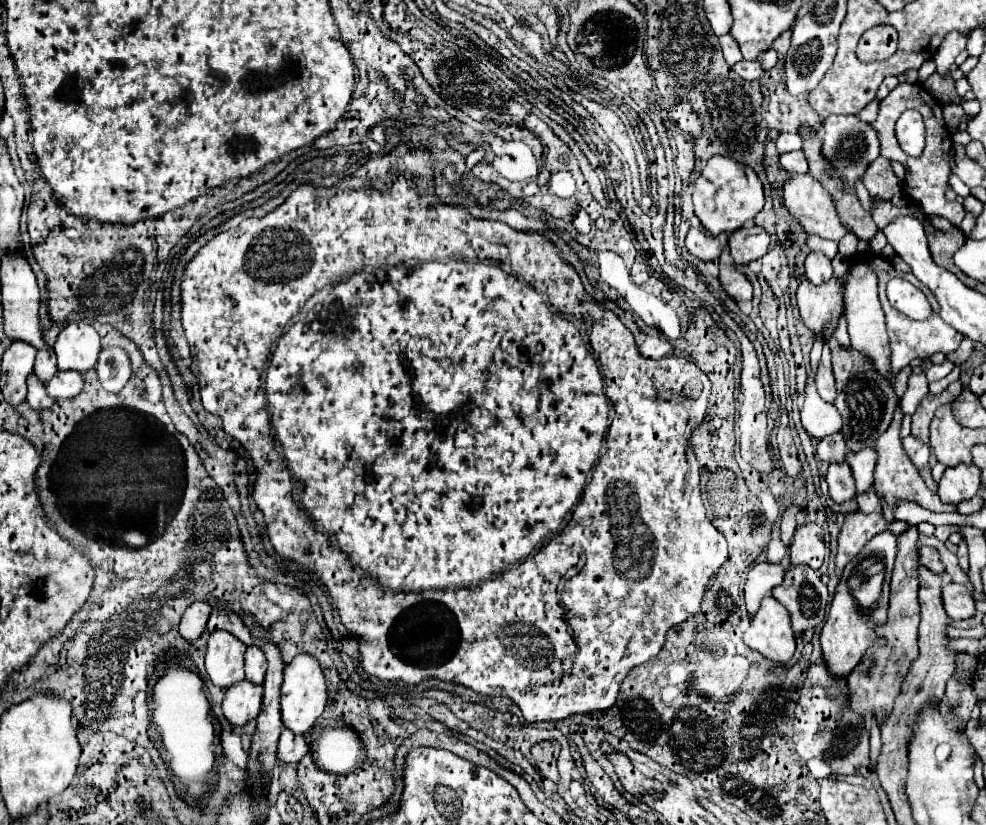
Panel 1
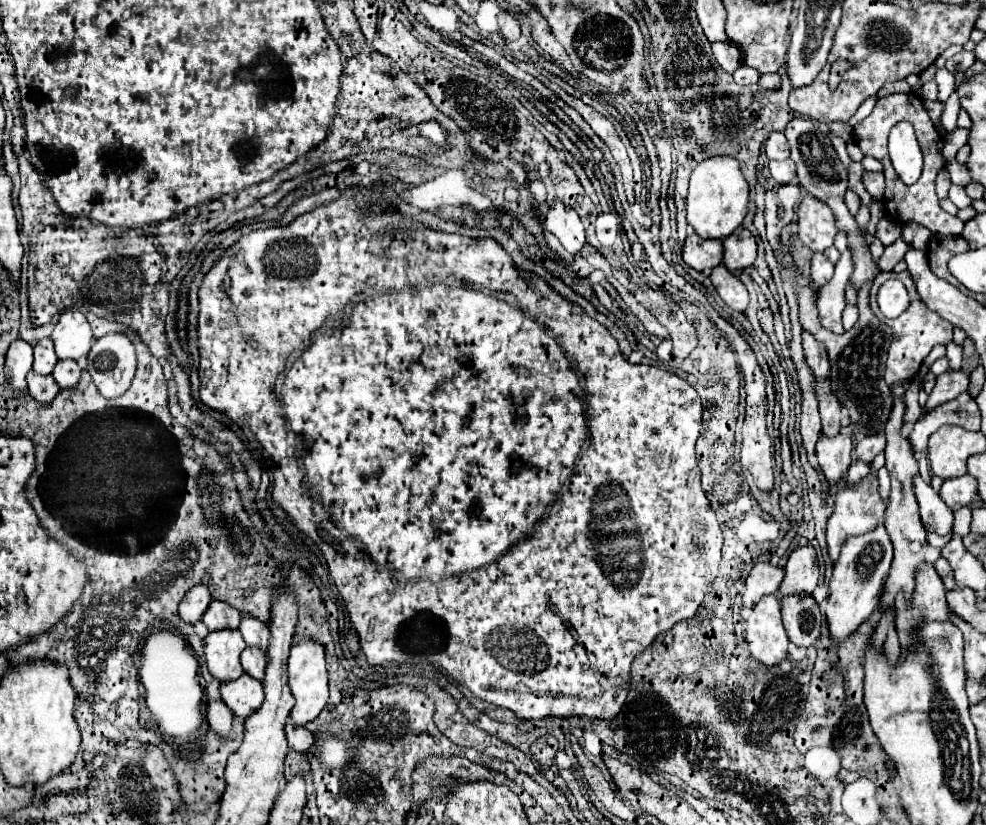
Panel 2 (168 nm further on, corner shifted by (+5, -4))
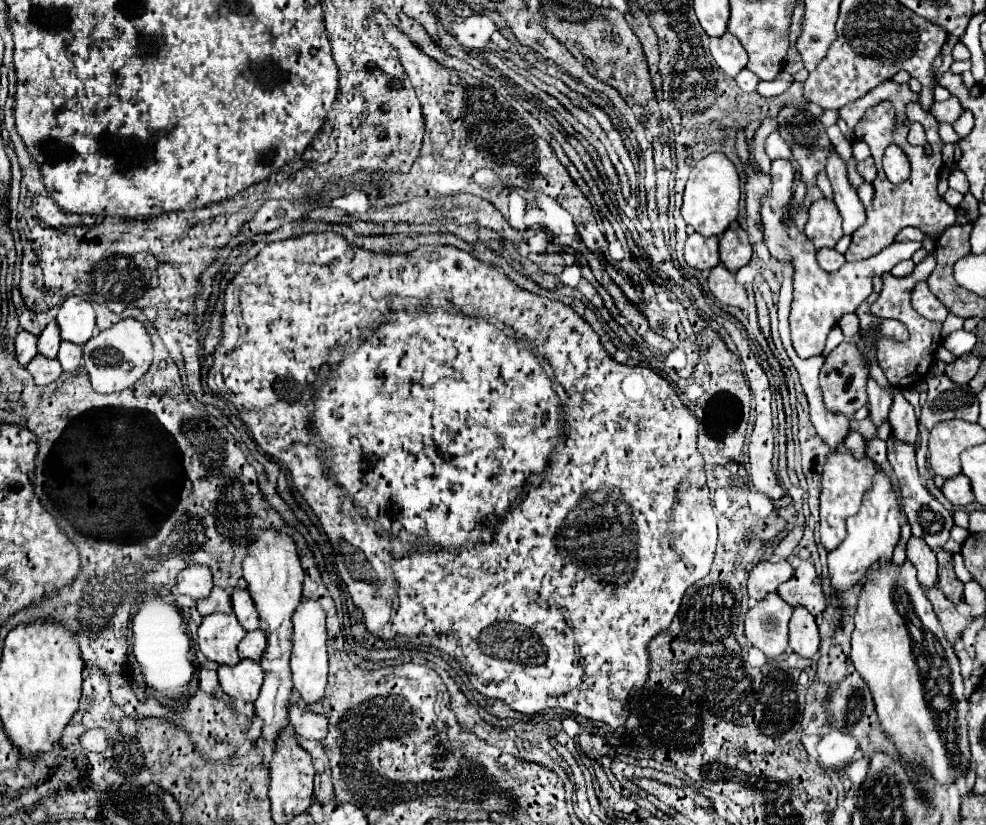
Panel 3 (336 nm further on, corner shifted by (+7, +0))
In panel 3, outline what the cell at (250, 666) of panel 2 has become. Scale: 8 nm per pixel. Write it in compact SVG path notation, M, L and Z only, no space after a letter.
M262 631L246 633L246 637L238 645L240 659L250 659L250 661L256 661L256 663L260 661L264 649L266 649L266 637L264 637Z

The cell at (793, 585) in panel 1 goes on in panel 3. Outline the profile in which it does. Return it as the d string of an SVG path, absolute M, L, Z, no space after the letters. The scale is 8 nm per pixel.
M802 605L794 607L792 611L790 647L794 653L802 657L814 657L820 647L820 635L818 635L818 625L814 621L814 615Z

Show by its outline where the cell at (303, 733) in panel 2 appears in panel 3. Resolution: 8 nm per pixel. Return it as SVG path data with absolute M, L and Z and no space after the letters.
M290 705L290 725L294 727L296 735L304 739L322 741L328 733L328 719L324 715L300 709L298 705Z

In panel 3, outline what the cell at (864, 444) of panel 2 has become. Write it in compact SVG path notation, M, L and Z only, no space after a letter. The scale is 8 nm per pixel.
M868 379L868 409L870 409L870 419L874 421L876 427L880 427L888 419L888 409L892 405L892 399L884 389L876 385L874 379Z

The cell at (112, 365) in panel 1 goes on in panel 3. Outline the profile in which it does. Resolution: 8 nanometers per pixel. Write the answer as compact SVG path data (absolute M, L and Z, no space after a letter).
M132 317L118 321L110 329L96 333L84 345L84 367L90 375L92 389L98 393L118 393L134 385L152 363L152 345L146 329Z

